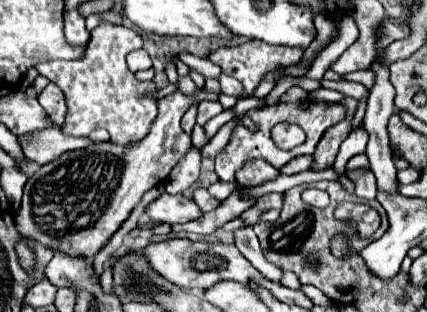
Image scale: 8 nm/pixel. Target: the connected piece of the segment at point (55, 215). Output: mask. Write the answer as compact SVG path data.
M204 88L198 92L196 98L184 96L180 90L158 98L158 116L156 122L152 122L150 132L140 142L120 146L114 142L94 142L84 150L72 150L64 152L60 158L40 166L26 182L22 206L16 218L16 230L22 238L30 238L36 242L56 242L56 246L50 246L50 250L62 252L72 258L94 258L94 254L100 250L100 246L120 228L120 224L130 216L132 208L140 204L142 194L150 190L152 186L158 186L166 182L172 168L186 156L186 152L192 148L190 136L180 128L180 118L184 112L192 106L192 102L202 100L216 100L214 94L208 94Z

